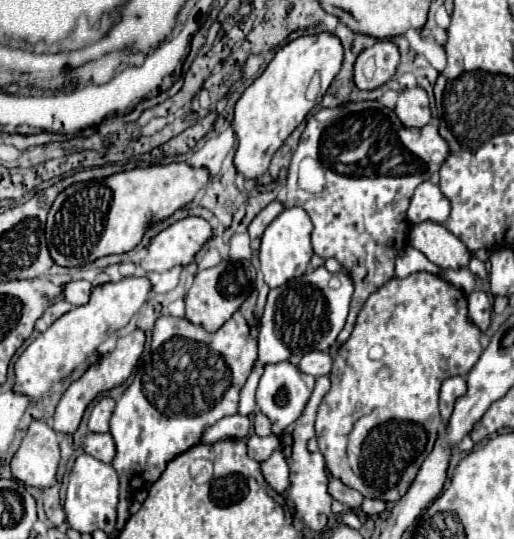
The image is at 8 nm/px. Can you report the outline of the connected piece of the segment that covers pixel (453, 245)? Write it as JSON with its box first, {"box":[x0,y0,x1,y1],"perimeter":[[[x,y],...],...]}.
{"box":[410,221,470,269],"perimeter":[[[424,221],[414,225],[410,231],[410,245],[442,269],[460,269],[470,261],[466,245],[438,223]]]}

